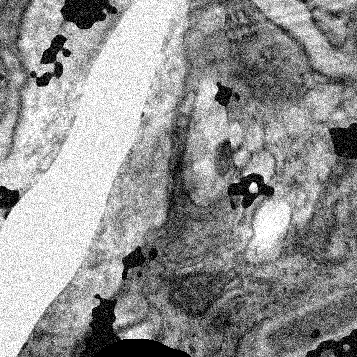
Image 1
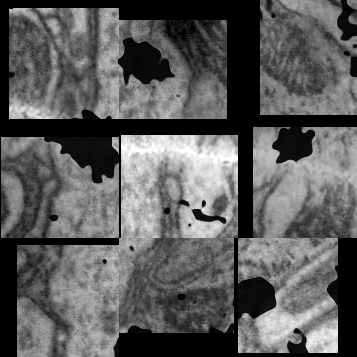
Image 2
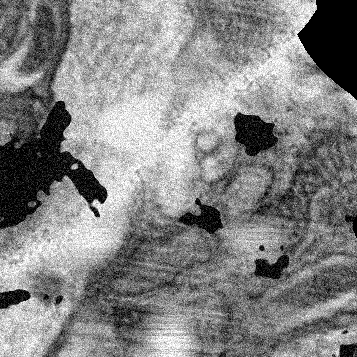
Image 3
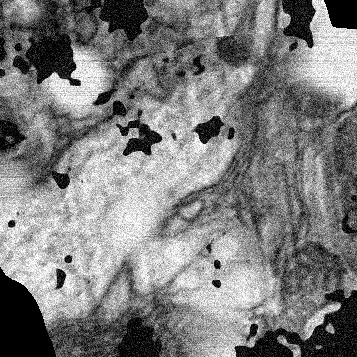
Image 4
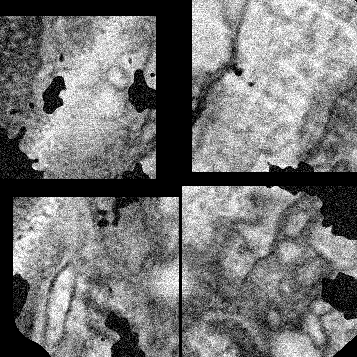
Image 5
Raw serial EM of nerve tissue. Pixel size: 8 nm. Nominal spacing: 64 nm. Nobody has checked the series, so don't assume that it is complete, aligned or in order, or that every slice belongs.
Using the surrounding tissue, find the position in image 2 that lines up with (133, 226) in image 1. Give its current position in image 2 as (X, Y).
(123, 253)

